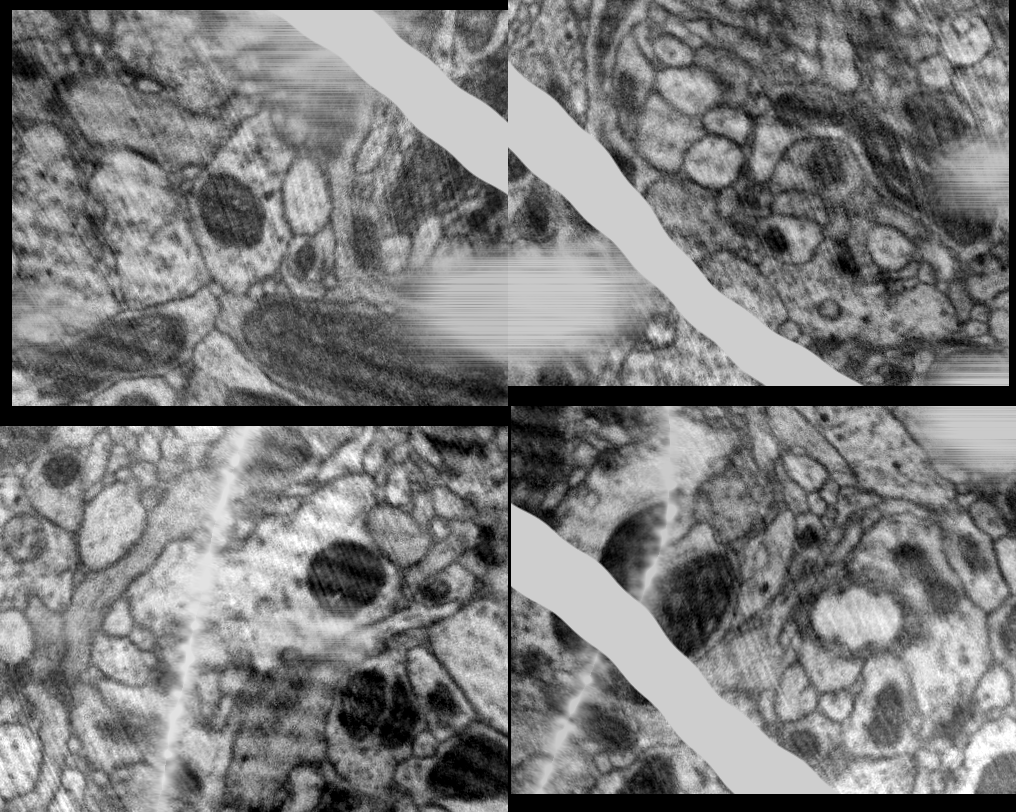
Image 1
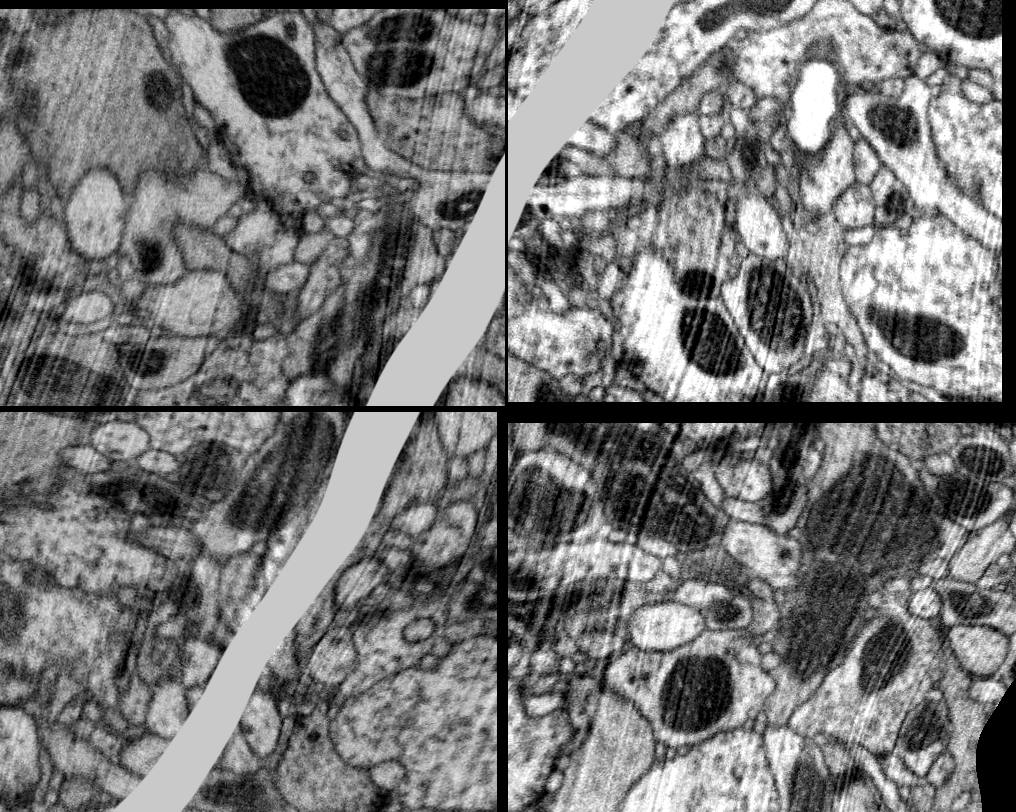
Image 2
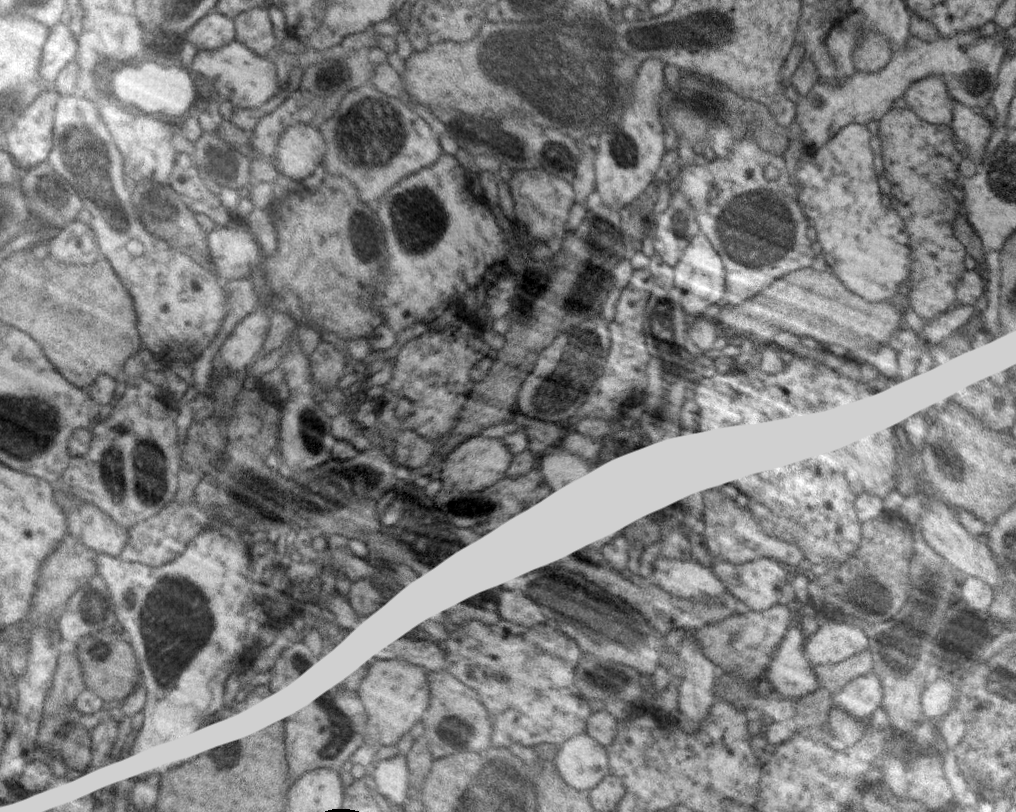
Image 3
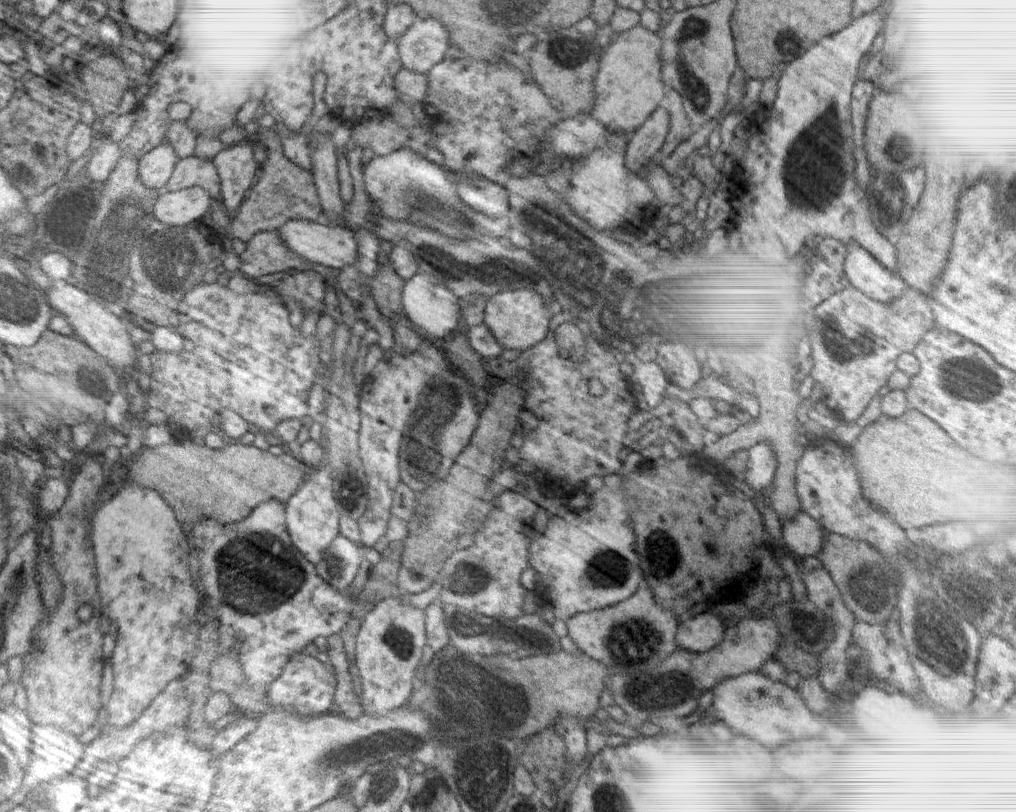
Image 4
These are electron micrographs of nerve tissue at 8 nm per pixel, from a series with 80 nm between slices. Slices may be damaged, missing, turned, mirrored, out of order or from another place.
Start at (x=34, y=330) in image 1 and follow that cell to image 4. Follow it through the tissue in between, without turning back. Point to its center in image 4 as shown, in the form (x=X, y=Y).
(x=54, y=754)

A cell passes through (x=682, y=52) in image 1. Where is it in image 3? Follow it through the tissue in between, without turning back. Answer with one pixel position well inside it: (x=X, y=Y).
(x=840, y=725)

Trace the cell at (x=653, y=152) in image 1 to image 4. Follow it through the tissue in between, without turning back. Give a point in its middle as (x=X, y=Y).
(x=188, y=173)

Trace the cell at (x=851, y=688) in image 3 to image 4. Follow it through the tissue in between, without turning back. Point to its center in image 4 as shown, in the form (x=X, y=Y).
(x=158, y=165)

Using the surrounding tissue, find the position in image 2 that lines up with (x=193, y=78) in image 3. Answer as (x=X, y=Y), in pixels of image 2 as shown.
(x=822, y=127)

